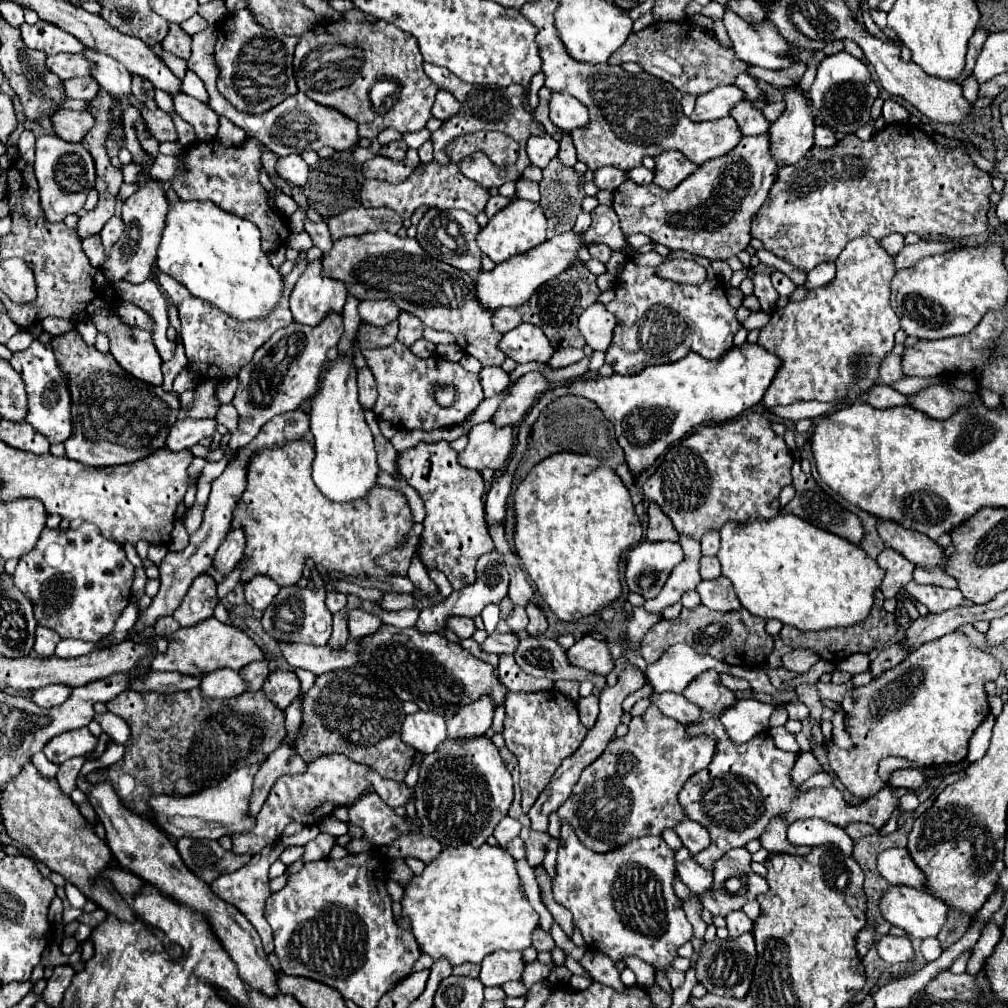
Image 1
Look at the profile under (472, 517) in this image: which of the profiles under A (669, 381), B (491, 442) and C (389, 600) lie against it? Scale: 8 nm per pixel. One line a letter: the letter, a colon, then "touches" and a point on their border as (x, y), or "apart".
A: touches (483, 505)
B: touches (466, 467)
C: apart

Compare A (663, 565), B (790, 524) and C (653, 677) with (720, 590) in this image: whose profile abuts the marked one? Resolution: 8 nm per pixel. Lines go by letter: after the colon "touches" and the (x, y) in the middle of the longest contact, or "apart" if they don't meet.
A: apart
B: touches (733, 588)
C: apart

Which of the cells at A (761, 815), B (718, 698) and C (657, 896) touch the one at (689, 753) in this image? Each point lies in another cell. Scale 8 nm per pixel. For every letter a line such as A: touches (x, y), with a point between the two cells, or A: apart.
A: touches (696, 771)
B: apart
C: touches (604, 851)

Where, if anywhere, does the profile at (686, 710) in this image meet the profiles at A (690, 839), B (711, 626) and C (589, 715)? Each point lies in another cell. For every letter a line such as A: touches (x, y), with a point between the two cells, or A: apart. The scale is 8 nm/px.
A: apart
B: apart
C: apart

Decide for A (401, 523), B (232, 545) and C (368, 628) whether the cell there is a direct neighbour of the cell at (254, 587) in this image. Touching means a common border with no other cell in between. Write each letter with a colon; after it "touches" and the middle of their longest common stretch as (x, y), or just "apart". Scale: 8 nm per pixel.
A: touches (264, 576)
B: apart
C: apart

